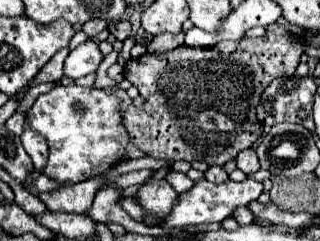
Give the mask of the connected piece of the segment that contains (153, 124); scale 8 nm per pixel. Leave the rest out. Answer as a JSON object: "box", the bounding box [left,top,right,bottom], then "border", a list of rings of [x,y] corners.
{"box":[124,23,304,165],"border":[[[274,23],[266,29],[268,33],[258,39],[244,37],[238,49],[230,57],[222,57],[214,49],[194,49],[180,45],[174,51],[166,53],[144,53],[140,59],[130,59],[124,67],[124,77],[138,89],[138,93],[146,99],[144,107],[128,107],[124,113],[124,127],[128,127],[128,135],[132,143],[146,153],[148,157],[162,161],[204,161],[208,165],[224,165],[226,161],[236,159],[236,155],[244,149],[250,149],[262,135],[262,125],[256,119],[256,105],[260,101],[262,91],[278,77],[288,77],[296,71],[300,63],[300,55],[304,51],[302,45],[292,43],[288,37],[288,29]]]}

